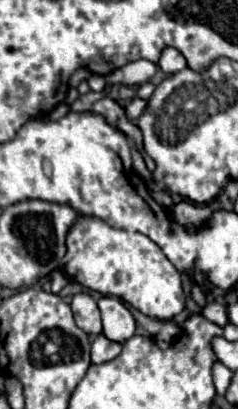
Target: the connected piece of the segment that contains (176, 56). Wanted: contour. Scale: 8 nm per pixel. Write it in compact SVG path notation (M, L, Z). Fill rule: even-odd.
M164 47L158 65L160 65L160 69L162 69L164 73L174 75L174 73L186 69L186 59L182 57L182 53L180 53L178 49L174 49L174 47Z

